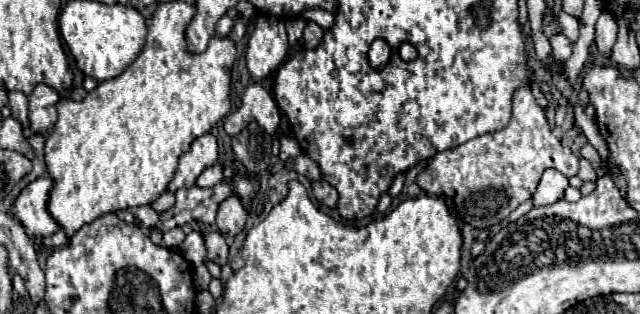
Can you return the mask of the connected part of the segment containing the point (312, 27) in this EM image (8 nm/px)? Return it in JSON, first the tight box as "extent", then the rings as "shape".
{"extent":[304,22,324,48],"shape":[[[308,22],[306,28],[304,28],[304,44],[306,44],[306,48],[316,48],[320,44],[320,40],[322,40],[322,34],[324,34],[324,30],[316,22]]]}

